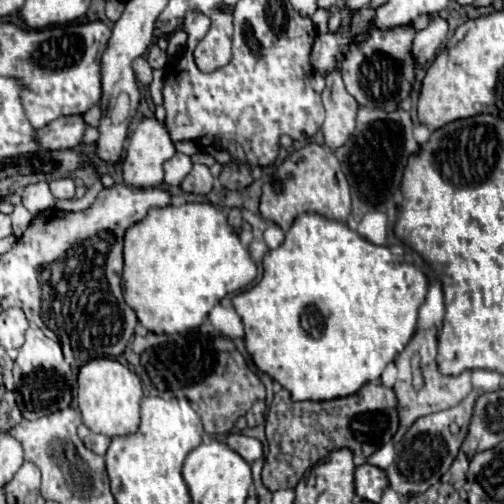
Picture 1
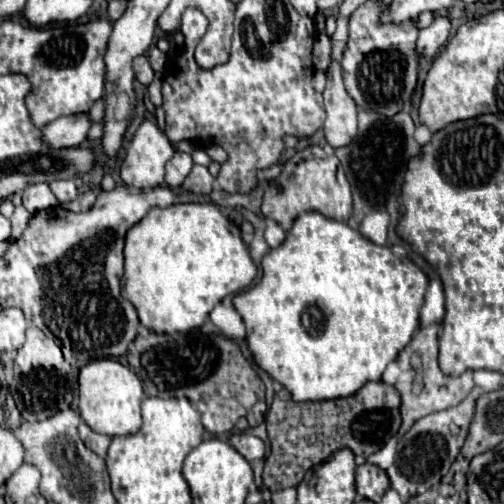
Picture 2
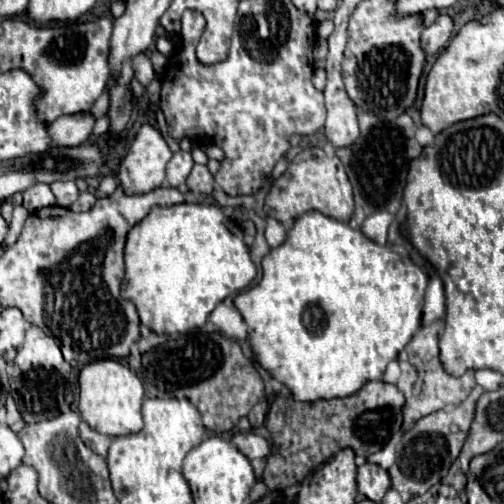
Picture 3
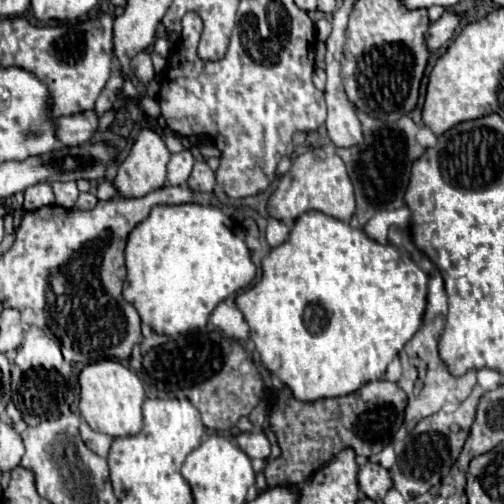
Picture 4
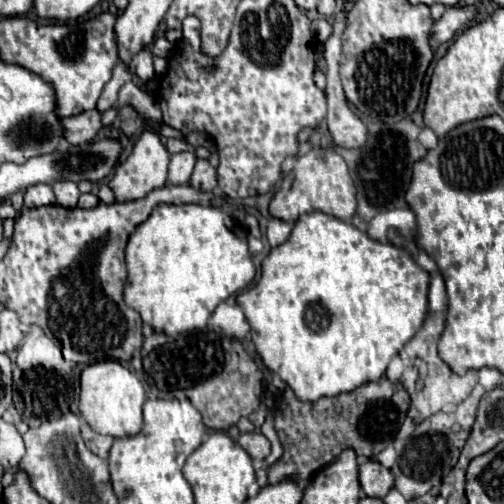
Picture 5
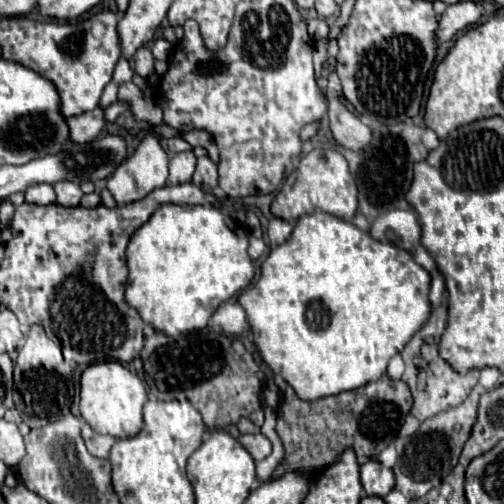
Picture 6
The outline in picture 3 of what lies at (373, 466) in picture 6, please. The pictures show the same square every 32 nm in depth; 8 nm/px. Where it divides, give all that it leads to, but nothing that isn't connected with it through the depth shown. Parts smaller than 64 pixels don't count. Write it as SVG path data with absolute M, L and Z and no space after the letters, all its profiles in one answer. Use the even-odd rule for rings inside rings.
M370 462L358 468L356 482L358 482L358 492L372 502L380 502L390 488L388 472L378 464L370 464Z

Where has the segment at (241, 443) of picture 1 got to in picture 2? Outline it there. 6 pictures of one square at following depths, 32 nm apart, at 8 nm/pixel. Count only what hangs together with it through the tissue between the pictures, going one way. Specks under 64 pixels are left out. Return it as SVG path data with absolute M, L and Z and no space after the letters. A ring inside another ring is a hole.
M232 434L228 438L230 446L236 448L248 462L252 460L258 460L258 458L264 458L264 442L256 436L250 436L250 434Z

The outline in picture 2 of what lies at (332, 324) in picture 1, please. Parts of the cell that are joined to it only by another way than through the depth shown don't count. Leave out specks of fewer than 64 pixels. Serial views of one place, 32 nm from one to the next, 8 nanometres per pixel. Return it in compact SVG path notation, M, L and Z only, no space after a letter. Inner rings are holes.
M320 212L300 214L296 218L294 226L288 230L286 240L278 248L270 250L264 256L262 270L264 270L264 274L262 274L262 280L258 282L258 286L236 294L232 302L246 324L246 342L248 342L248 350L254 356L254 362L264 372L268 372L274 380L278 380L292 394L292 400L296 400L296 402L300 402L300 400L332 400L332 398L352 396L366 382L380 380L384 368L398 356L398 352L410 342L412 334L418 330L418 314L424 304L424 294L428 288L426 274L416 264L412 264L408 258L400 258L400 256L392 254L392 250L388 246L378 246L378 244L370 242L358 230L352 230L346 222L326 218Z

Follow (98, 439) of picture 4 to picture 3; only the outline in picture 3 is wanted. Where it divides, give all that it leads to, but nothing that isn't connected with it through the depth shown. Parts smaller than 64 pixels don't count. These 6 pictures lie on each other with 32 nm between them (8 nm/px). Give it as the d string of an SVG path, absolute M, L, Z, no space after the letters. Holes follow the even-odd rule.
M86 422L80 424L80 438L84 440L84 444L86 444L90 450L94 450L94 452L100 454L100 456L106 456L108 448L110 448L110 442L112 442L110 436L92 430Z

